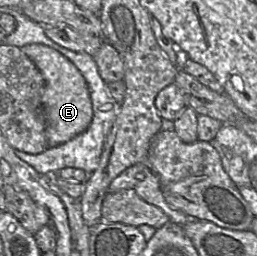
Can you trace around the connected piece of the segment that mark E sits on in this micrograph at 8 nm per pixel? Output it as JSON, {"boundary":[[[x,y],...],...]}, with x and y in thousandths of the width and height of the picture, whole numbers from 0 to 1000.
{"boundary":[[[113,172],[78,191],[171,305],[160,398],[179,457],[175,523],[191,578],[249,563],[335,512],[362,465],[362,418],[339,320],[300,262],[222,195],[163,172]]]}

